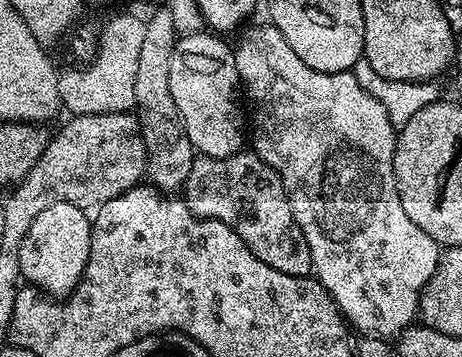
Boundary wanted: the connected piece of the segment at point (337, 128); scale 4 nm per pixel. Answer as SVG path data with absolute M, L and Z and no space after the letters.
M265 25L265 27L252 27L240 39L240 44L235 44L234 54L236 56L236 73L239 82L242 84L242 91L248 94L248 99L252 102L252 123L250 119L250 147L260 160L266 165L270 165L280 175L280 180L288 191L288 200L294 213L294 221L298 229L306 237L306 245L310 245L310 257L312 258L312 271L315 278L320 280L320 284L328 291L329 297L336 303L336 310L344 317L353 328L356 327L368 337L379 337L385 341L399 336L400 332L413 326L417 317L418 308L421 306L421 294L436 267L440 263L442 254L441 244L436 243L410 217L406 217L406 209L402 209L402 201L398 197L396 188L396 178L394 177L394 153L396 152L397 128L393 127L386 109L362 85L358 85L355 74L351 70L347 71L315 71L290 49L286 37L278 28Z

